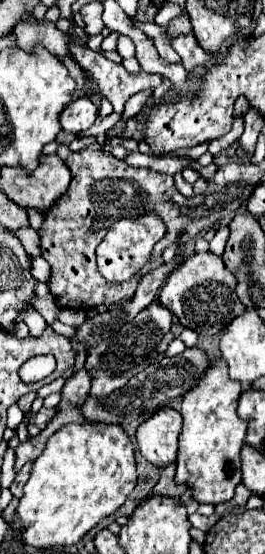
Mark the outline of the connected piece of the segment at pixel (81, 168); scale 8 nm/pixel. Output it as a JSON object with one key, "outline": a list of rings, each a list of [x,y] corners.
{"outline":[[[96,147],[70,153],[66,165],[74,177],[72,185],[68,193],[46,213],[46,221],[38,231],[42,239],[42,257],[52,267],[48,287],[62,307],[94,309],[102,303],[112,305],[134,297],[140,277],[148,273],[146,268],[142,268],[128,283],[110,283],[100,275],[100,271],[94,271],[94,251],[114,221],[142,213],[156,213],[166,223],[166,235],[154,246],[151,258],[162,257],[162,251],[172,243],[182,247],[204,229],[204,223],[200,223],[202,219],[198,219],[194,209],[206,205],[206,197],[194,195],[192,199],[186,199],[176,189],[170,175],[142,167],[130,167]]]}

